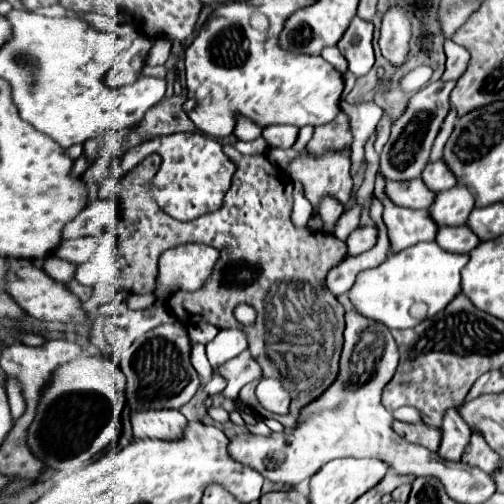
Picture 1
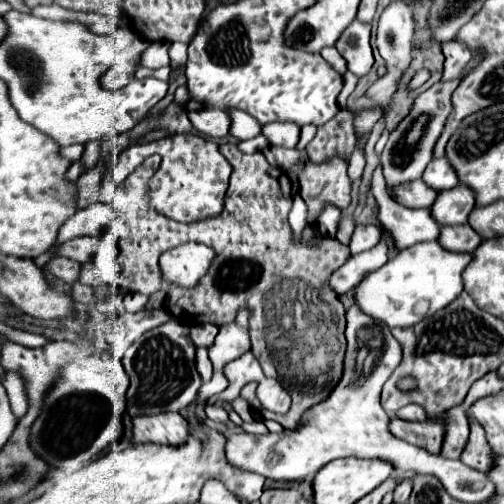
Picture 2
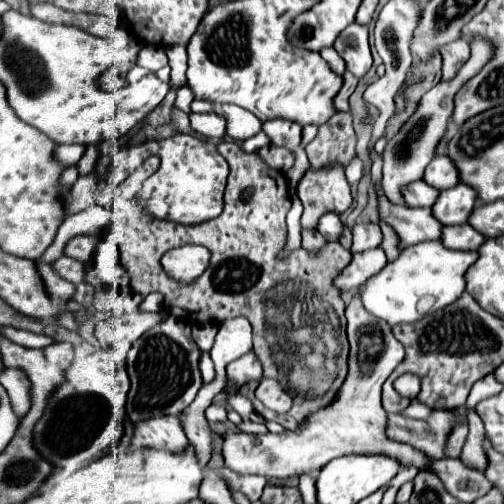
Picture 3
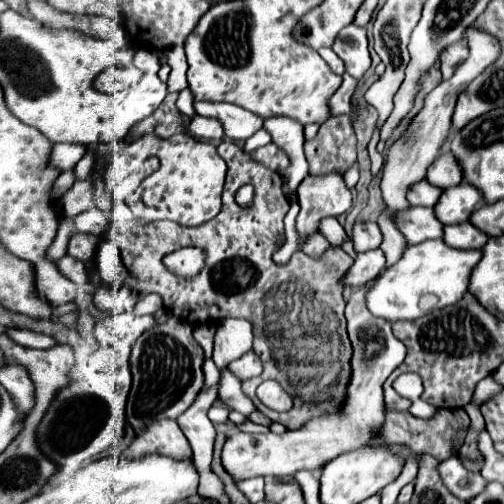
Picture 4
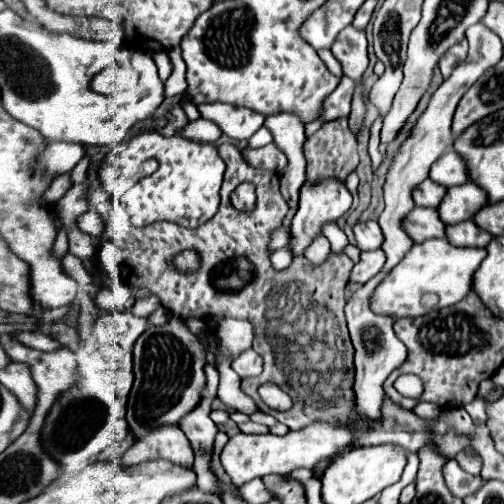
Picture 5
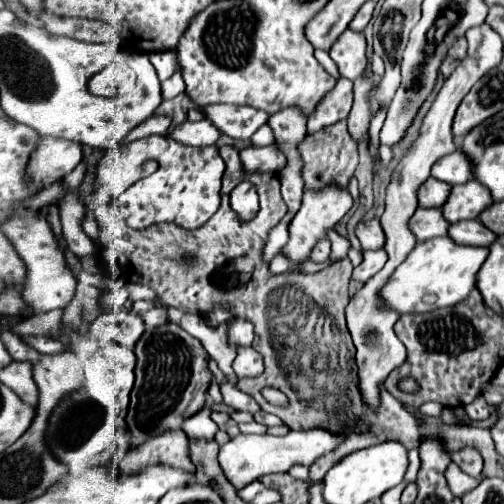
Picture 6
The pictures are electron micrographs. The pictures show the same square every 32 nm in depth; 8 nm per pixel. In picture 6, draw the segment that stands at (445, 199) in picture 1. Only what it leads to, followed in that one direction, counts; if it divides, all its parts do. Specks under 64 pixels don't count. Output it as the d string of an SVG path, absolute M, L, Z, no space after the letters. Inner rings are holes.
M470 180L468 184L452 186L452 192L442 208L444 220L456 224L460 220L476 218L490 204L492 204L490 192L476 180Z

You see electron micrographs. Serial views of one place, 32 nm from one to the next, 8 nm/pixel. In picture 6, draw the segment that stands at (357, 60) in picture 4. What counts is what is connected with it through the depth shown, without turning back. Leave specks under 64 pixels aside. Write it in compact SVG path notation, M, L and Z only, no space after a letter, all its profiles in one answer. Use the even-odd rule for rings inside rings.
M346 28L340 34L340 38L334 42L334 46L330 48L330 56L338 64L340 76L350 80L360 78L368 64L364 34Z

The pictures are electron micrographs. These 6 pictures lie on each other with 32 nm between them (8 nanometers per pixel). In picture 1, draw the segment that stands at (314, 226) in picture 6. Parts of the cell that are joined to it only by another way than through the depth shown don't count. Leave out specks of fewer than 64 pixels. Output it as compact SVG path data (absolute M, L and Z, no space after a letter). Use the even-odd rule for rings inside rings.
M344 148L344 152L326 152L324 156L312 156L304 150L288 164L286 172L292 180L304 184L306 196L314 208L324 194L336 196L344 206L350 202L350 148Z

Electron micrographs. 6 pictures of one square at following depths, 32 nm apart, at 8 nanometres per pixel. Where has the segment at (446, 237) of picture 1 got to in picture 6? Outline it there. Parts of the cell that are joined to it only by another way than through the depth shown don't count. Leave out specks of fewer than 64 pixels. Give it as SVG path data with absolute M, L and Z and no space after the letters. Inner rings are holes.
M464 220L456 222L448 228L448 236L456 244L464 246L490 246L492 240L496 238L488 228L484 228L478 220Z

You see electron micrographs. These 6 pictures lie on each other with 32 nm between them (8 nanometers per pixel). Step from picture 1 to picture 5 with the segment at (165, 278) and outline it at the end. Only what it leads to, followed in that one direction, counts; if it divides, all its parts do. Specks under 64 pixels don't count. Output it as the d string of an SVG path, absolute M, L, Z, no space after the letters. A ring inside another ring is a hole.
M185 250L171 260L171 265L184 274L196 272L200 268L200 255L196 250Z

